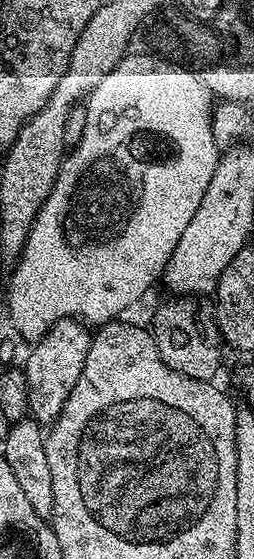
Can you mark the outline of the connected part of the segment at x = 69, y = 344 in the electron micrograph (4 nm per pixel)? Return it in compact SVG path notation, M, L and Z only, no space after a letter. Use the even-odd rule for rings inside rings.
M59 319L32 346L35 348L28 353L27 364L22 368L29 381L30 418L42 425L54 423L65 401L69 401L73 385L77 385L77 381L83 378L85 357L89 357L92 338L92 332L80 320Z

